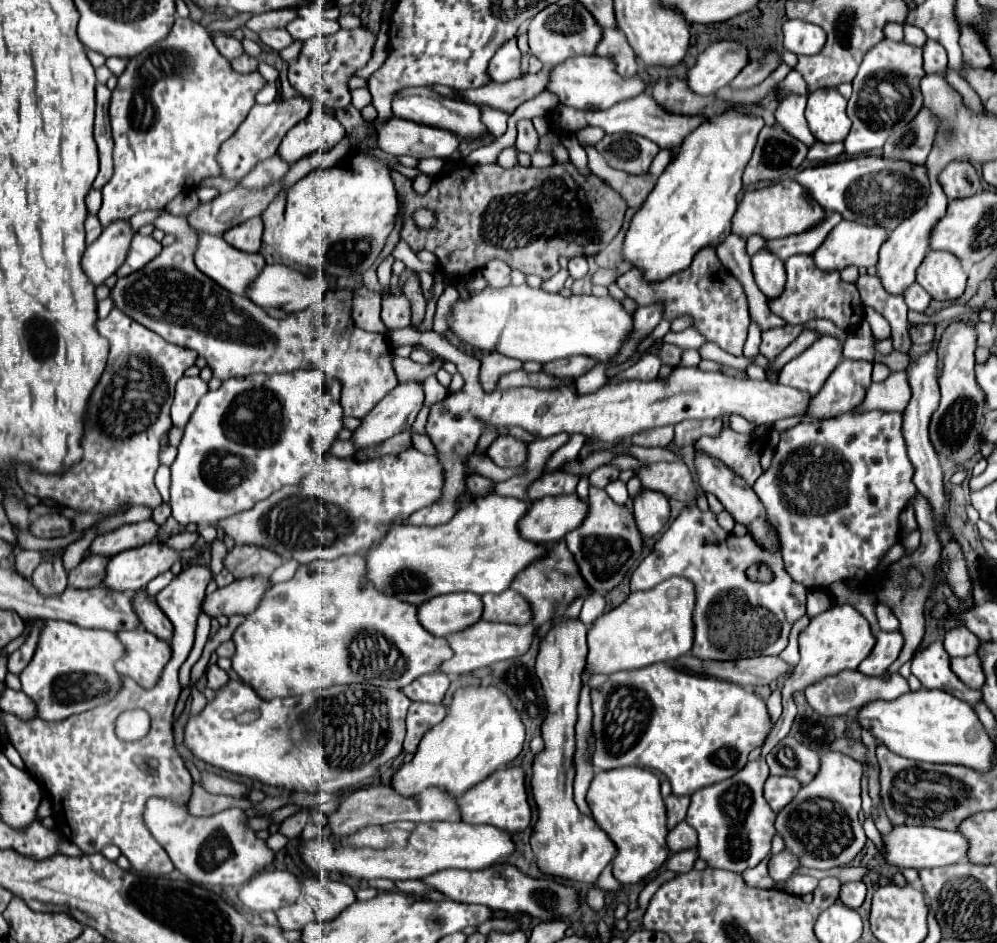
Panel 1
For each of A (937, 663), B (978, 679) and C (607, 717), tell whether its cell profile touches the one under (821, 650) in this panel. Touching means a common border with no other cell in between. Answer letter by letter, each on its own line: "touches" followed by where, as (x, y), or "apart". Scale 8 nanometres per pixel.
A: apart
B: apart
C: touches (767, 735)

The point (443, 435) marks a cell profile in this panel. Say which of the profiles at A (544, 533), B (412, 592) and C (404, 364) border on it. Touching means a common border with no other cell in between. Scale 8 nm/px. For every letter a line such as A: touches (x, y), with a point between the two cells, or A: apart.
A: apart
B: touches (436, 525)
C: touches (441, 356)

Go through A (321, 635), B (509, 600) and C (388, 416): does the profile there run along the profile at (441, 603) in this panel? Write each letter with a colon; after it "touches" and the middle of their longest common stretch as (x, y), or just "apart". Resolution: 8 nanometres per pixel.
A: touches (424, 627)
B: touches (481, 607)
C: apart

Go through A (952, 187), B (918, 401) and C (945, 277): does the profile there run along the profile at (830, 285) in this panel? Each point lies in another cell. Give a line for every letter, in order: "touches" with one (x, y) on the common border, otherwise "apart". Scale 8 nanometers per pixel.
A: apart
B: apart
C: apart

